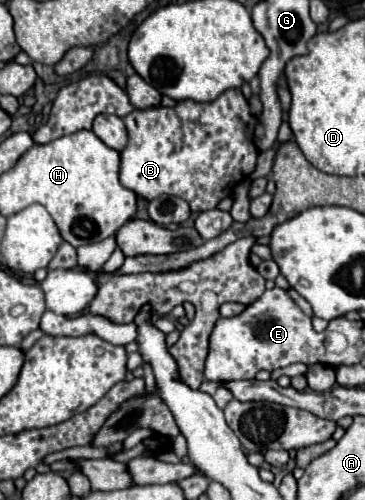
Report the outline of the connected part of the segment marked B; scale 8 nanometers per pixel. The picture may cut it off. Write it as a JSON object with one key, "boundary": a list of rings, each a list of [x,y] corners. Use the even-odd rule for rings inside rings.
{"boundary":[[[240,89],[224,91],[210,103],[178,101],[174,107],[156,105],[134,109],[124,117],[124,125],[128,129],[128,143],[120,151],[120,183],[146,201],[152,201],[158,195],[176,195],[186,199],[192,211],[208,211],[214,209],[220,199],[232,195],[234,187],[256,167],[258,149],[252,141],[256,117]]]}

